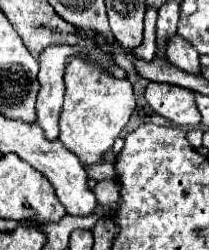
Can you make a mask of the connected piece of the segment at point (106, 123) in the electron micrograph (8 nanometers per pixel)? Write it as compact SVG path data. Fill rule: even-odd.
M78 58L66 66L64 72L66 96L60 116L60 142L74 152L84 166L104 162L114 140L120 136L122 128L128 124L134 110L132 84L128 80L118 80L102 68L88 66Z

